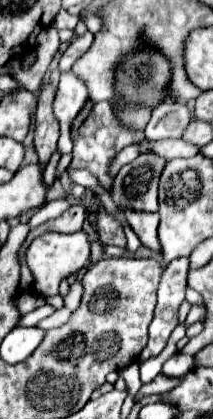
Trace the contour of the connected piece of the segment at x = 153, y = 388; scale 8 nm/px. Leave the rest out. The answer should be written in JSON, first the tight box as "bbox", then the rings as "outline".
{"bbox":[134,375,182,403],"outline":[[[158,375],[152,383],[140,387],[140,391],[138,391],[136,397],[134,397],[134,403],[138,403],[138,399],[142,399],[142,397],[146,397],[146,395],[166,393],[166,391],[170,391],[174,385],[178,385],[180,381],[182,381],[182,379],[168,379],[168,377],[164,377],[164,375]]]}

